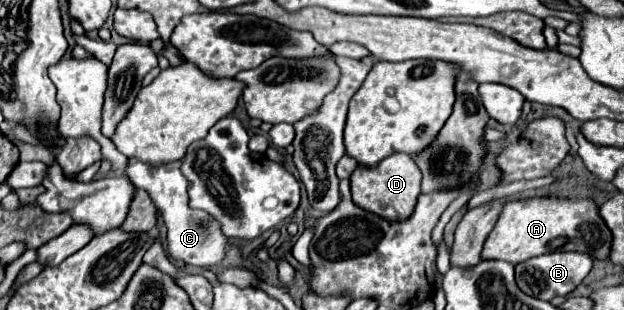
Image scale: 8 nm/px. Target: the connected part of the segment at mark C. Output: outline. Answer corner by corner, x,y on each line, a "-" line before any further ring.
129,159
127,175
131,183
137,189
145,189
161,213
165,227
167,227
167,253
175,261
183,261
185,265
195,265
195,267
213,267
219,265
225,259
225,249
227,249
227,235
221,231
221,223
213,219
207,211
201,209
191,209
189,207
189,181
181,173
179,163
169,163
167,167
147,167
145,163
135,163

